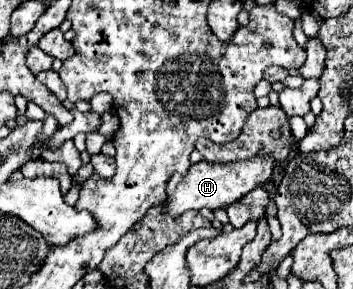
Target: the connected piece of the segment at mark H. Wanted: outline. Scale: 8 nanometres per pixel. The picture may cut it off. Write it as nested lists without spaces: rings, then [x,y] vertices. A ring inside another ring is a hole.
[[[205,160],[193,164],[187,172],[187,176],[175,174],[169,184],[167,184],[167,210],[171,216],[181,216],[187,210],[217,210],[217,208],[227,208],[233,202],[239,202],[245,194],[249,194],[253,188],[259,184],[265,184],[273,172],[275,162],[271,160],[239,160],[231,164],[209,164]]]

